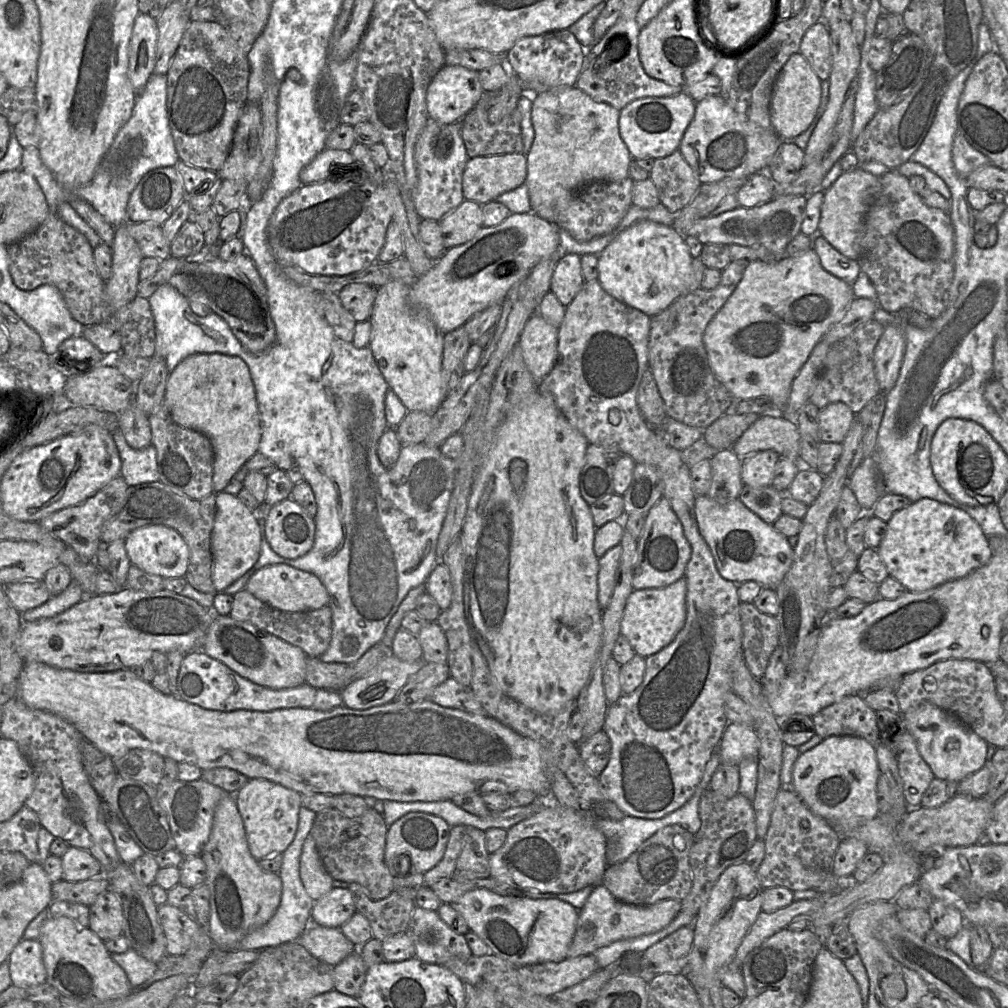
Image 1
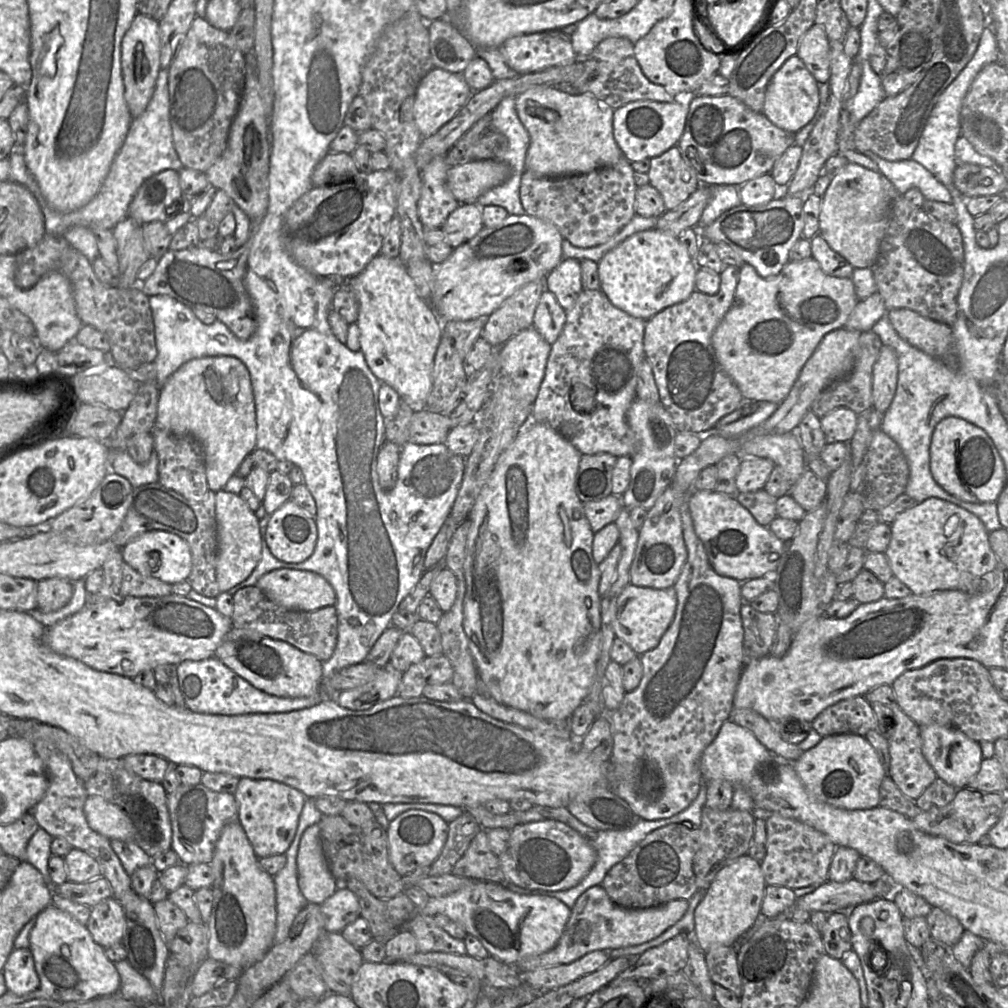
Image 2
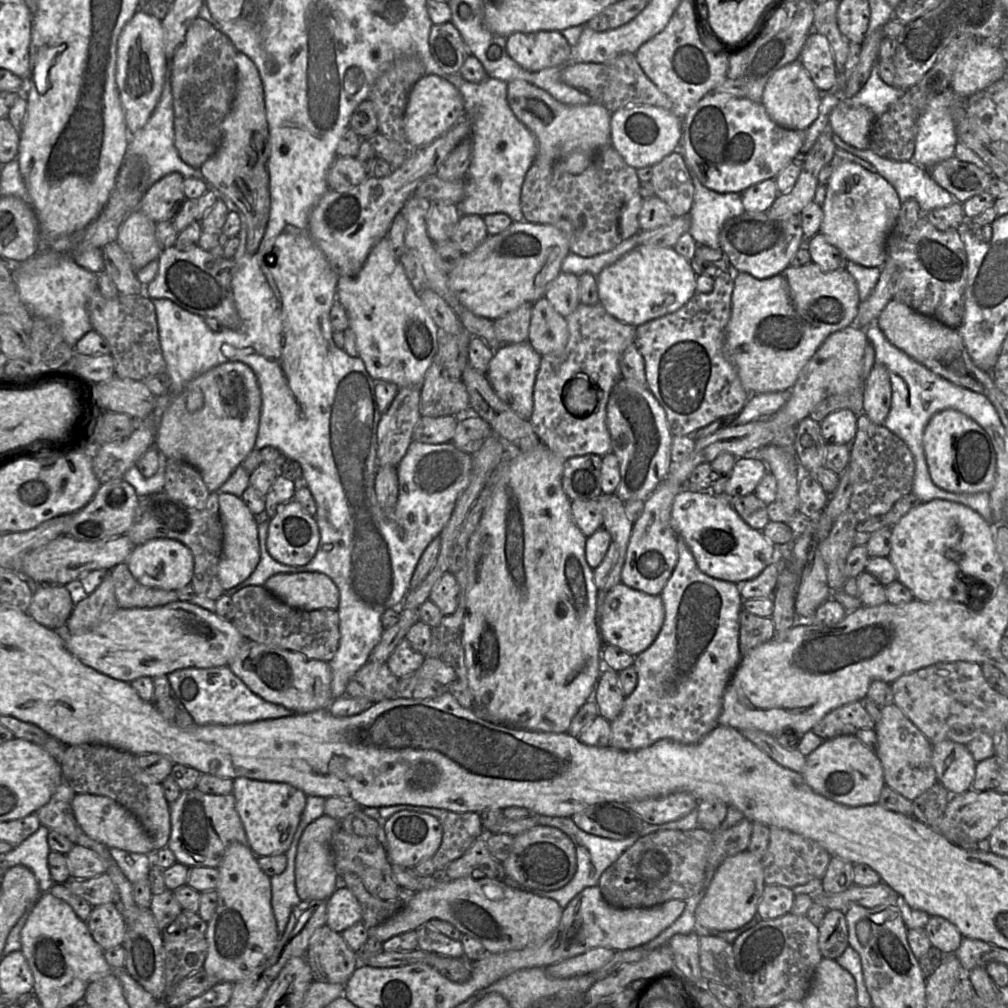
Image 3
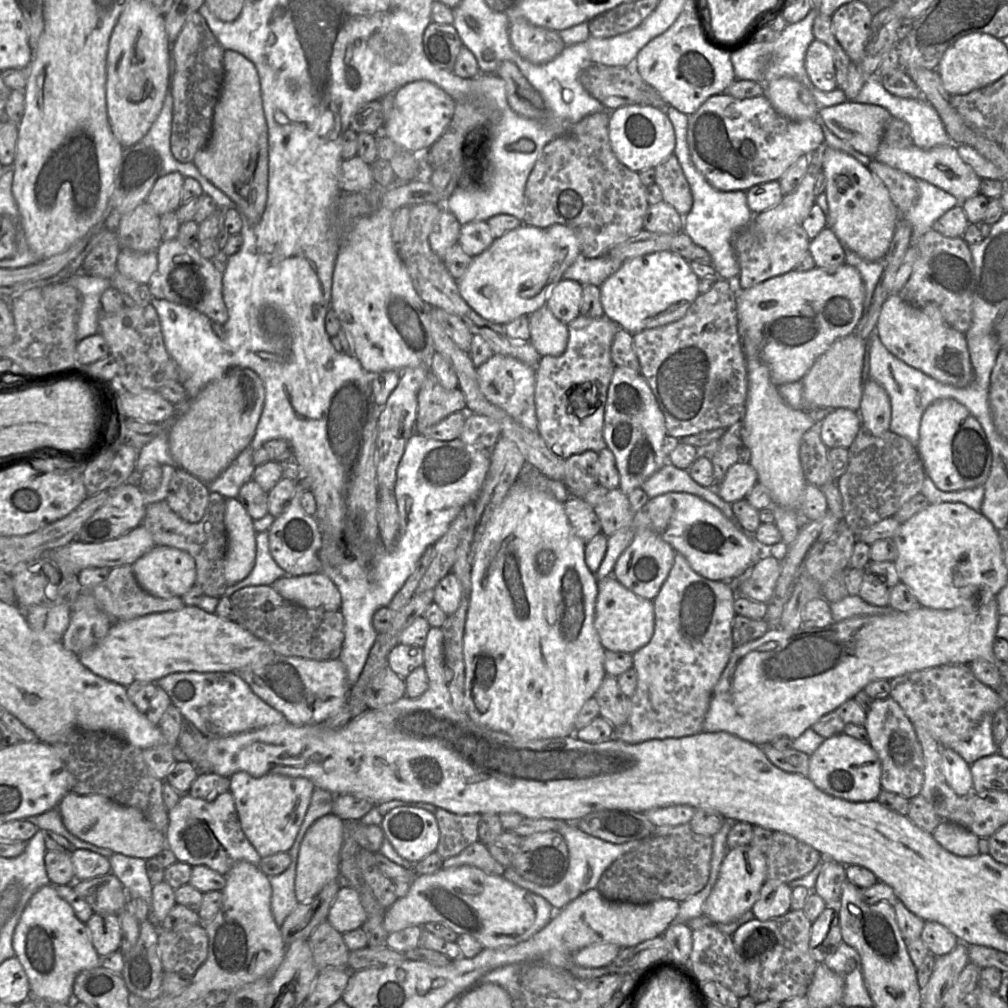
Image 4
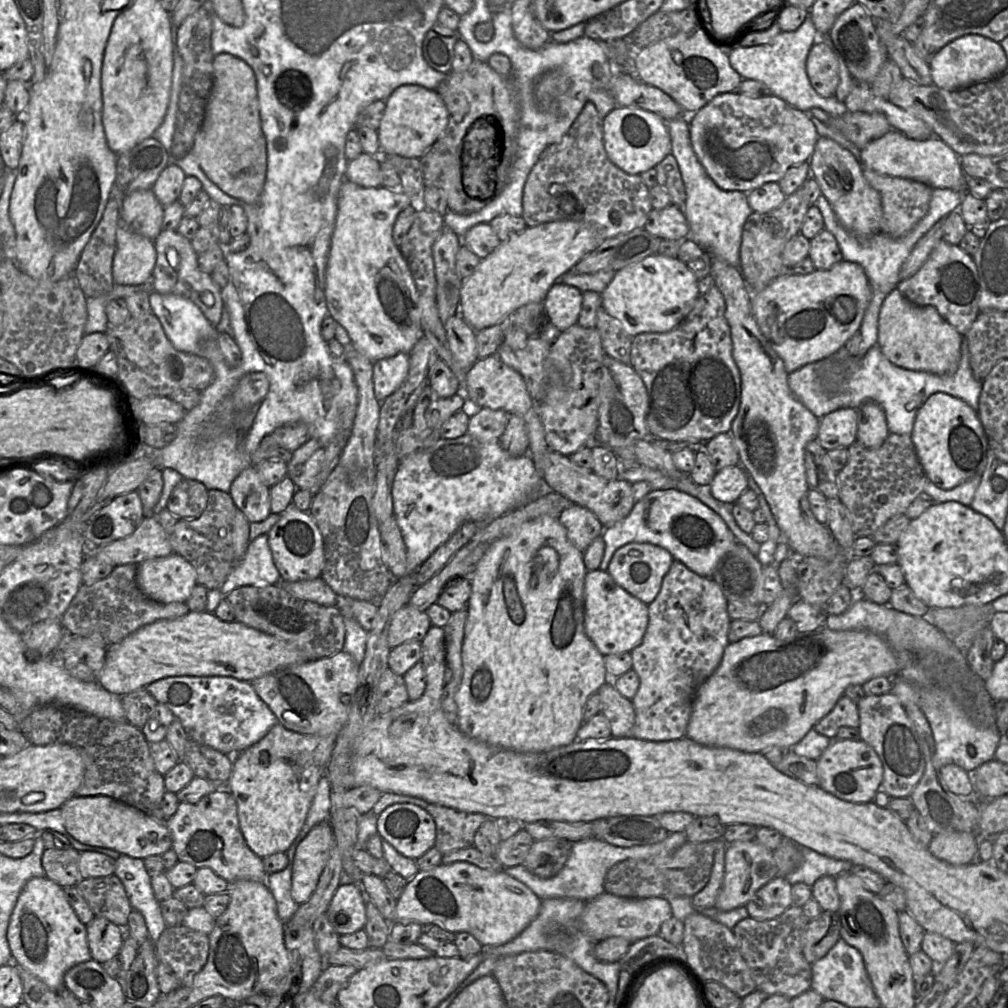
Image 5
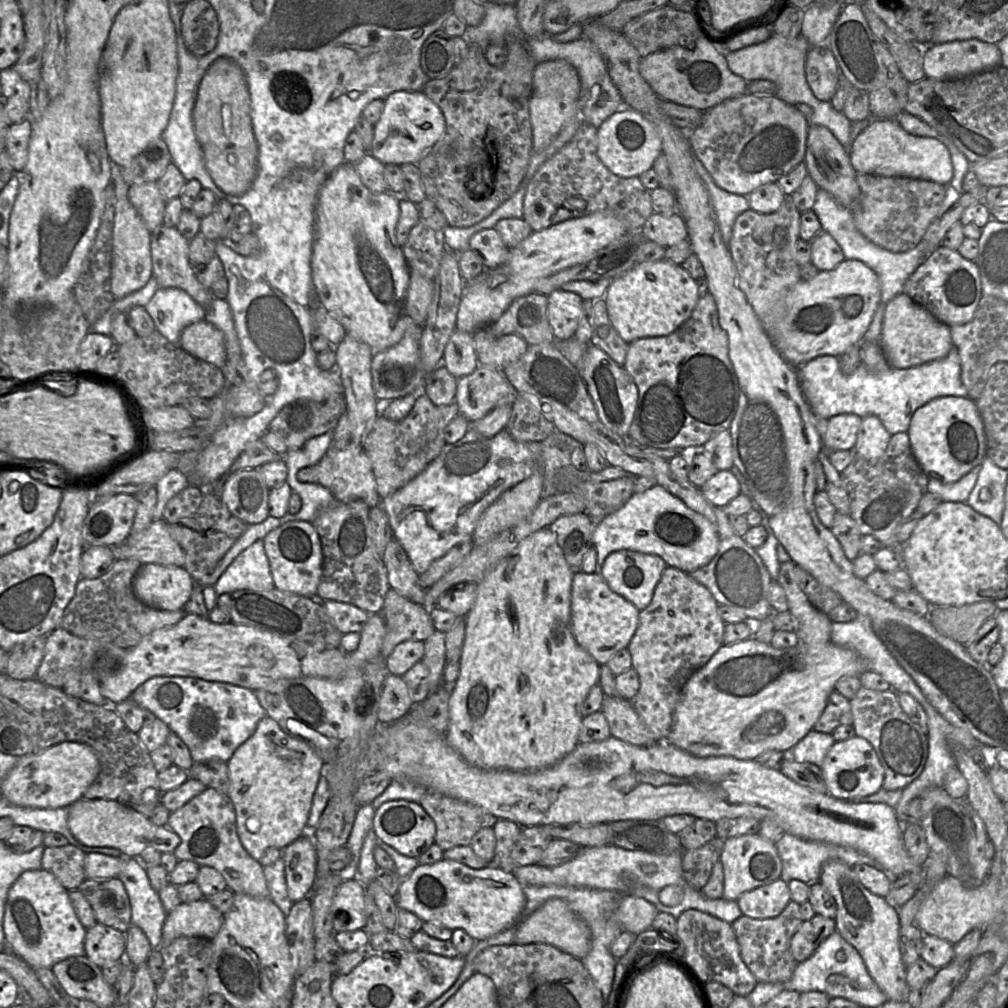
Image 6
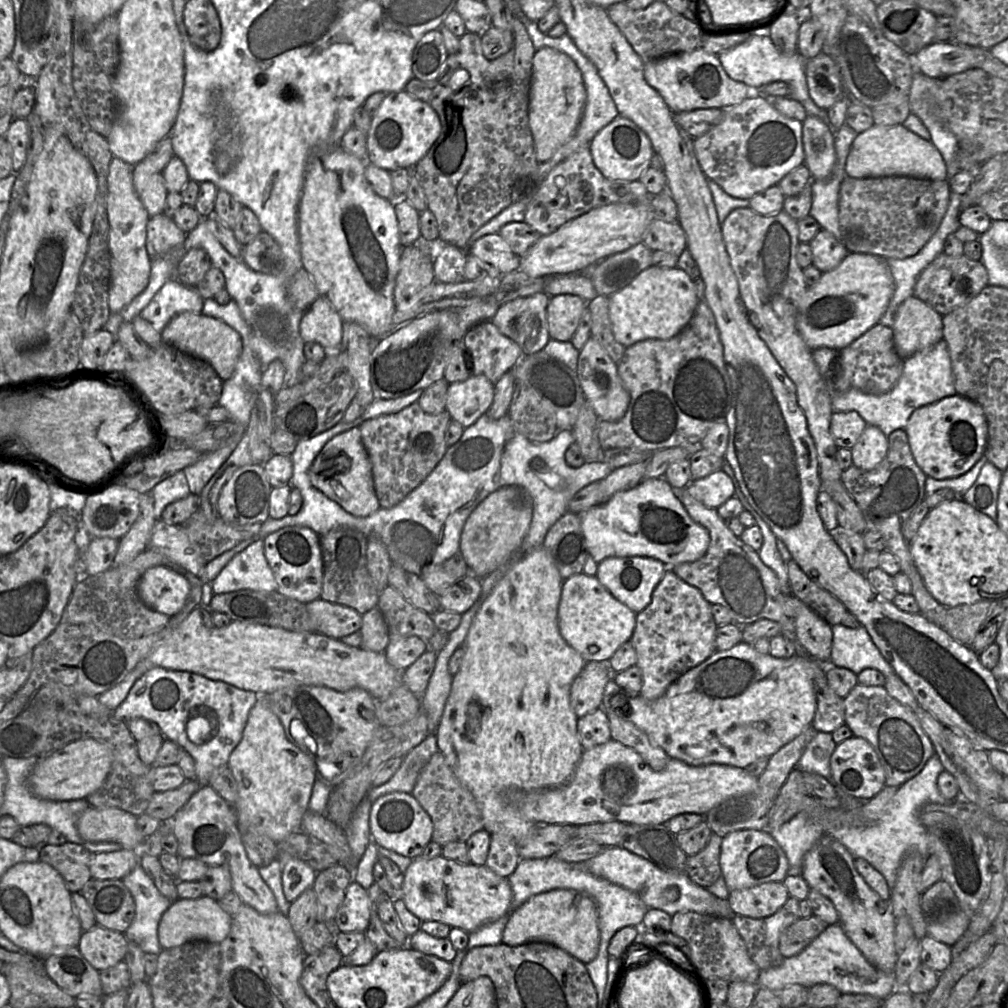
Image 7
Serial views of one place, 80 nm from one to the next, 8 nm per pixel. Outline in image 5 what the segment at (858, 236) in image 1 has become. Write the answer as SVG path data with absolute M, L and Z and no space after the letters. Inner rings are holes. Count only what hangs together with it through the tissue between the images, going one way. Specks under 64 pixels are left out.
M819 137L809 159L810 177L813 177L821 193L830 203L839 222L857 236L873 236L880 233L882 219L881 196L865 179L863 167L848 150L835 141Z

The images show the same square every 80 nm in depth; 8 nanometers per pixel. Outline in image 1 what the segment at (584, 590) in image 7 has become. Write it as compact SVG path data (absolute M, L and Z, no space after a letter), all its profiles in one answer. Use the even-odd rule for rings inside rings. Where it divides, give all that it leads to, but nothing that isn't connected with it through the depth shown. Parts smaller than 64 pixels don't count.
M684 577L666 587L632 591L626 602L620 633L629 641L636 654L646 658L673 641L685 623L686 591Z

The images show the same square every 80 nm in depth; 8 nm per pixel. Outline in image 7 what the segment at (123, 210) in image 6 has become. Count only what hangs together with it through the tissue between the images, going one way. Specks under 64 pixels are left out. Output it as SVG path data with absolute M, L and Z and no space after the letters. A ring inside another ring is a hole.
M113 157L107 179L107 213L109 220L109 253L111 281L109 288L110 312L120 313L147 287L151 273L151 260L146 249L149 214L140 201L132 177L133 166Z

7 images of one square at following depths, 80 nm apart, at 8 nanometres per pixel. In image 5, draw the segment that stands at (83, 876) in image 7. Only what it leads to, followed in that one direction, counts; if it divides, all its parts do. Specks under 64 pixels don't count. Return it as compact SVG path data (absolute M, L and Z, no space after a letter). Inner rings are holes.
M73 847L67 849L46 849L42 865L46 877L62 888L76 886L81 880L79 872L80 852Z

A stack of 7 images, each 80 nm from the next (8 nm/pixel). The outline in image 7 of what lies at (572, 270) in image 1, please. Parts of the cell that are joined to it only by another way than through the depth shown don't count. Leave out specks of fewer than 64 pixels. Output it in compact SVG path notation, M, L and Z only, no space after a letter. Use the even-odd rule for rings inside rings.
M561 294L550 296L547 306L549 337L557 341L570 341L574 335L586 301L577 295Z

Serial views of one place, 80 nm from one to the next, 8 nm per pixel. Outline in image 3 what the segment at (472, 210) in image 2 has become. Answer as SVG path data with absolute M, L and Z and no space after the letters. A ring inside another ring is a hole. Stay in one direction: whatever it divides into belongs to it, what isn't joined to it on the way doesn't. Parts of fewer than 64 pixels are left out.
M477 214L461 215L452 234L452 240L464 254L473 252L487 237L484 219Z

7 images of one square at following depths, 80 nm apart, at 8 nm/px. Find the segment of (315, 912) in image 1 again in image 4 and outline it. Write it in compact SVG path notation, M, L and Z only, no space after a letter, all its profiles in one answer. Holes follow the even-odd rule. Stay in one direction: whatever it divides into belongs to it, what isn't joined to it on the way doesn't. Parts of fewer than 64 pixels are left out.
M341 886L330 907L327 921L344 934L363 927L367 918L358 893L351 887Z

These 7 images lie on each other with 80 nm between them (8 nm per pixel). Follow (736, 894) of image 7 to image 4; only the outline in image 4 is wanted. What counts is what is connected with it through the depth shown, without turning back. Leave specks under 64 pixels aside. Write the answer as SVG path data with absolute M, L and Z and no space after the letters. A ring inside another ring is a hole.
M767 879L751 912L760 921L782 916L791 910L791 894L792 888L788 883Z

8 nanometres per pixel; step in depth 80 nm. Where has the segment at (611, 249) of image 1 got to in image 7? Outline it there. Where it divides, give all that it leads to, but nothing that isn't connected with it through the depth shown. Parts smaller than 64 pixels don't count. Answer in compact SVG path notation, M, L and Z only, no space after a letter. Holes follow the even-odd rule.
M650 265L623 289L607 297L614 338L625 348L647 339L667 340L674 337L687 325L698 306L693 280L678 267Z

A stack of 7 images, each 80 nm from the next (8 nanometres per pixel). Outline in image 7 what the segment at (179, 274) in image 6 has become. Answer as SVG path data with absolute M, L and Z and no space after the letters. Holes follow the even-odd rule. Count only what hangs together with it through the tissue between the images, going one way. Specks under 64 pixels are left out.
M164 213L151 216L147 223L146 249L150 260L163 257L182 247L186 233Z

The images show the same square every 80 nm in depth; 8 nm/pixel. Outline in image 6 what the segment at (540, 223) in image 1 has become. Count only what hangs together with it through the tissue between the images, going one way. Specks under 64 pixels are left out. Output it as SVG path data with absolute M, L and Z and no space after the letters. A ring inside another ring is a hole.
M603 211L533 231L516 247L510 249L509 259L504 265L484 269L480 275L464 283L455 330L473 334L494 323L515 299L533 292L536 279L587 262L601 249L627 233L628 230L621 220L613 213Z

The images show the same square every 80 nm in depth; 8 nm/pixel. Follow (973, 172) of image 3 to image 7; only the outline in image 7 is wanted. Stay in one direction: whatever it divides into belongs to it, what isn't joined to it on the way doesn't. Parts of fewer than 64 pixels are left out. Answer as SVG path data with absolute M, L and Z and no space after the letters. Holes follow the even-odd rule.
M900 124L873 125L857 134L847 156L845 174L853 178L910 176L929 180L948 180L946 164L933 143Z

